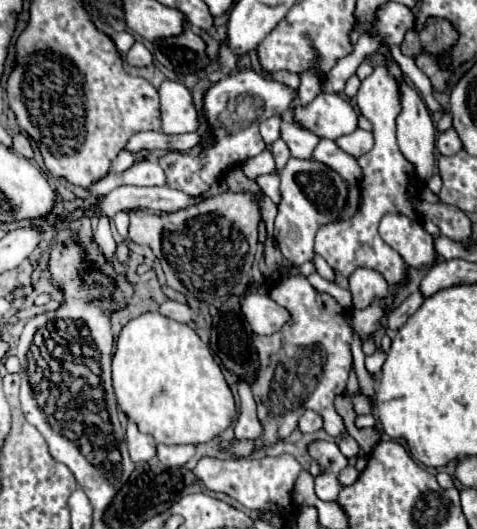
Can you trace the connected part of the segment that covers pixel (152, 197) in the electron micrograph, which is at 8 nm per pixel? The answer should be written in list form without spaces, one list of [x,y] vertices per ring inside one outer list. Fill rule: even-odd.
[[[119,186],[109,192],[97,210],[113,218],[119,210],[135,210],[135,208],[153,208],[159,212],[177,212],[181,208],[189,208],[191,204],[199,204],[199,198],[189,198],[187,194],[161,186],[161,188],[143,188],[143,186]]]

